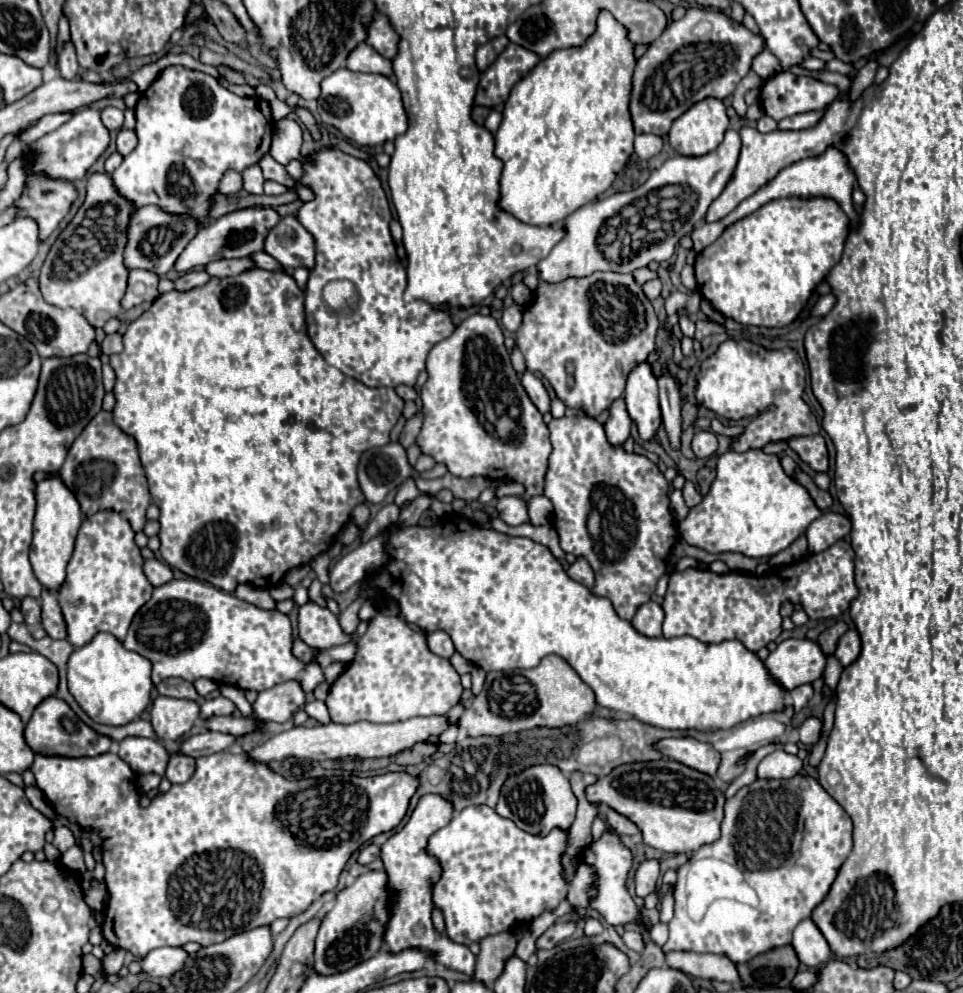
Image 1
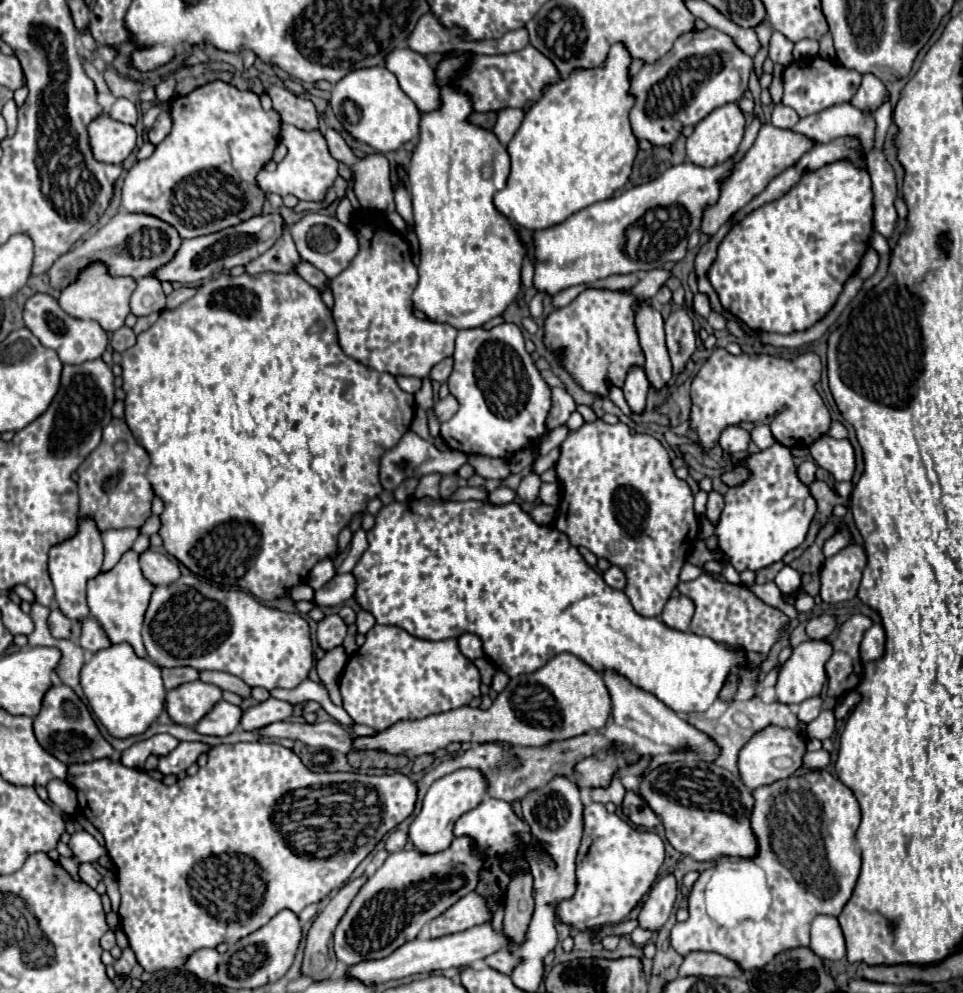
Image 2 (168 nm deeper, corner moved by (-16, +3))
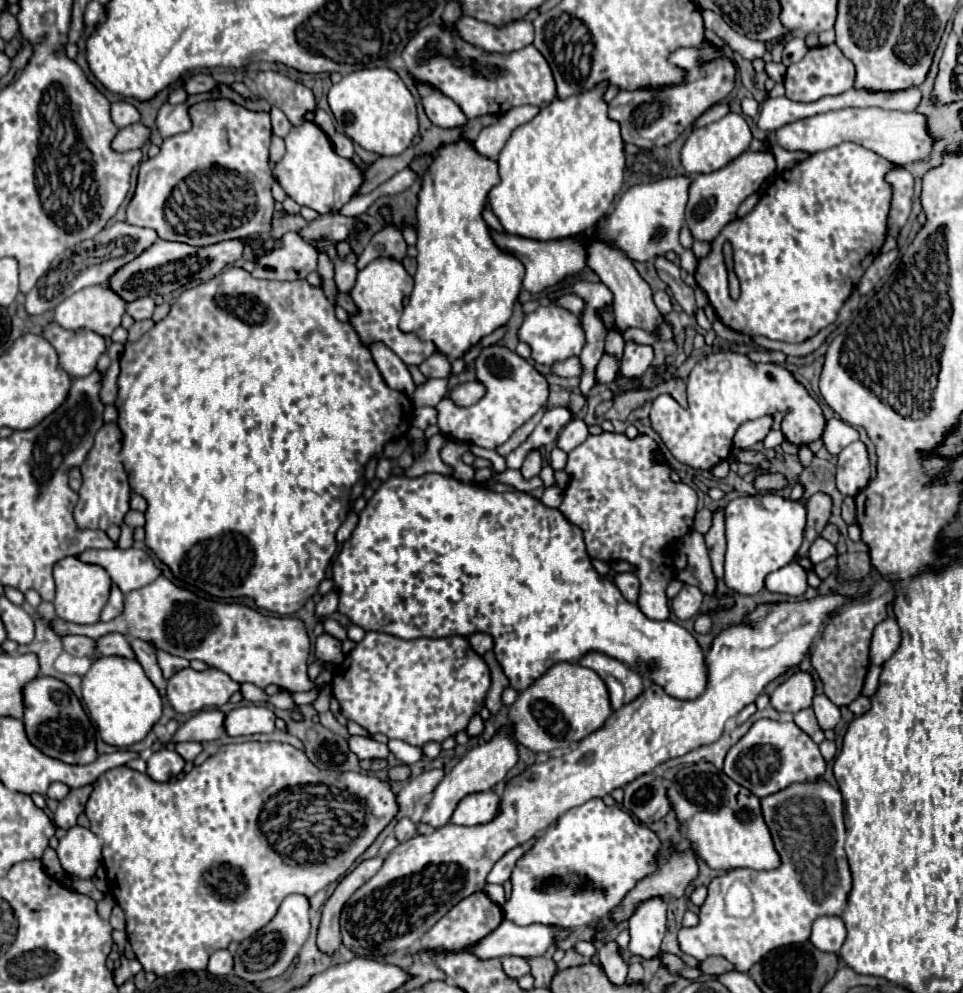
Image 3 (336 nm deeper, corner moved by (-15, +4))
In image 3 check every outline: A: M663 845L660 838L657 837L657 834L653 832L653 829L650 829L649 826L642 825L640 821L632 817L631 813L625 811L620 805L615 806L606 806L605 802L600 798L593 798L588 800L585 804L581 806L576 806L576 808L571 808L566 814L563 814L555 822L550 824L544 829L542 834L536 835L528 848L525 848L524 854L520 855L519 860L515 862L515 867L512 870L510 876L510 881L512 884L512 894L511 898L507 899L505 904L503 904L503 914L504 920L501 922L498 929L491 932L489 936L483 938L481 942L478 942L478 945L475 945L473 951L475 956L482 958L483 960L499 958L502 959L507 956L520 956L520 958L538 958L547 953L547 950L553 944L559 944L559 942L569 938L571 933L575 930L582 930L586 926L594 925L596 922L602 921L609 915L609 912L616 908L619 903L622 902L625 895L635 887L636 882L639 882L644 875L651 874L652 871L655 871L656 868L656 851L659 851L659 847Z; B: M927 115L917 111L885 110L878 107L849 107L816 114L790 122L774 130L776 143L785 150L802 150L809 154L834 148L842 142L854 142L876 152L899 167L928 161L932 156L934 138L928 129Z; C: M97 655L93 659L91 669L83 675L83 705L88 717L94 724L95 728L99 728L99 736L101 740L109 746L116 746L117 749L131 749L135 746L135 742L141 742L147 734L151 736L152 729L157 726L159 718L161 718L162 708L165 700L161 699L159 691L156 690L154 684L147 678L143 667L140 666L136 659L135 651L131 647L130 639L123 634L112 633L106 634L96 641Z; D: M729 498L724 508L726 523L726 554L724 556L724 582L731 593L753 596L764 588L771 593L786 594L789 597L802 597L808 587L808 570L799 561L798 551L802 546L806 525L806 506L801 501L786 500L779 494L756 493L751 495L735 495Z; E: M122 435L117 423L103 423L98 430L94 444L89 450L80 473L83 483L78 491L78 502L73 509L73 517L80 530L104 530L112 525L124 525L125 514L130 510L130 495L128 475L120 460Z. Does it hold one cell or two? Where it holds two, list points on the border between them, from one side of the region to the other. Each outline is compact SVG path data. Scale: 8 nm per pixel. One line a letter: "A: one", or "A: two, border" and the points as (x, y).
A: two, border (504, 919), (510, 919), (520, 925), (545, 923), (568, 927), (574, 930)
B: one
C: two, border (98, 657), (100, 655), (119, 655), (135, 659)
D: two, border (796, 560), (792, 560), (772, 571), (765, 578), (766, 588)
E: one

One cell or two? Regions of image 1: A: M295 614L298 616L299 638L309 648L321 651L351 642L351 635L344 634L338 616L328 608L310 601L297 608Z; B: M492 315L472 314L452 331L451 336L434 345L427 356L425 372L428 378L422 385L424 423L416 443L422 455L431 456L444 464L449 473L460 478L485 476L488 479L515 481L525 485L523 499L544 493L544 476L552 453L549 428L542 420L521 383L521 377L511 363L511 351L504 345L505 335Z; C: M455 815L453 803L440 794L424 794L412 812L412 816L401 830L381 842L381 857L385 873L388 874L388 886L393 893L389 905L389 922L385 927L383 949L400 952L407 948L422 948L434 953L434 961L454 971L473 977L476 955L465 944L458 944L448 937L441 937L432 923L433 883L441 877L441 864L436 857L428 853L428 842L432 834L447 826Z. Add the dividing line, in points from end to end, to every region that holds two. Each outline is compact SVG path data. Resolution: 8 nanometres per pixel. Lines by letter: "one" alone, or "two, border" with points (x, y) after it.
A: one
B: one
C: one

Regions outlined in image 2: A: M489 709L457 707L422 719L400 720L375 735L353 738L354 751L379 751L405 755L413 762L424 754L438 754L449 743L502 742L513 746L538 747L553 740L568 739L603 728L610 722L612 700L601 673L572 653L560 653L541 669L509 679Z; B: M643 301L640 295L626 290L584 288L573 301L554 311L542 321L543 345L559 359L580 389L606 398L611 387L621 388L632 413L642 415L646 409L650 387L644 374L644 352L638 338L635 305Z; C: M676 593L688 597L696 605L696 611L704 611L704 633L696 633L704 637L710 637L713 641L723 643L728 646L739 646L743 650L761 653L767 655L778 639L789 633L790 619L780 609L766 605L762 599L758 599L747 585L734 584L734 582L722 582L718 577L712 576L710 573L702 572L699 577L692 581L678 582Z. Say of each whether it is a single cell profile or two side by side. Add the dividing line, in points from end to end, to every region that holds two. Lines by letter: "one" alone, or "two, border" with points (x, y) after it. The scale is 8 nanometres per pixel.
A: one
B: two, border (642, 367), (634, 366), (627, 373), (623, 385), (620, 387)
C: one

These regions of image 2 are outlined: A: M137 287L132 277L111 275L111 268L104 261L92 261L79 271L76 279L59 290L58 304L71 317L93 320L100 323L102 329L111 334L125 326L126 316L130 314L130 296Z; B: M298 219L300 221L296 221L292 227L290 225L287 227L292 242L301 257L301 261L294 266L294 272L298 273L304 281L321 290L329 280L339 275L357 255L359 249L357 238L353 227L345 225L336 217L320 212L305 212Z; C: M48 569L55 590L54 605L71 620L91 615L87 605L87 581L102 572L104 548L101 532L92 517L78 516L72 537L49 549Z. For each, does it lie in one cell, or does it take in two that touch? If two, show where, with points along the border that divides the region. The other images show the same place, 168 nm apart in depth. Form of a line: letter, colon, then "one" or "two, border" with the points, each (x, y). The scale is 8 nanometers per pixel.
A: one
B: two, border (301, 260), (310, 262), (328, 280)
C: one

